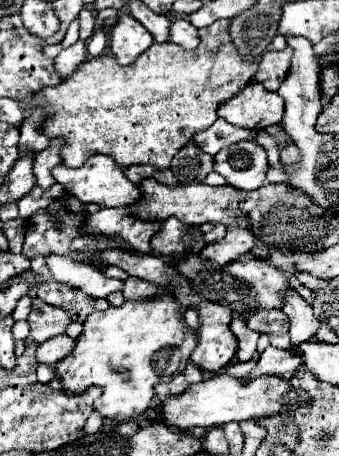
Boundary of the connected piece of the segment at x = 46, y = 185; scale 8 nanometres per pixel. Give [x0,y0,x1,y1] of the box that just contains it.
[33,138,63,190]

